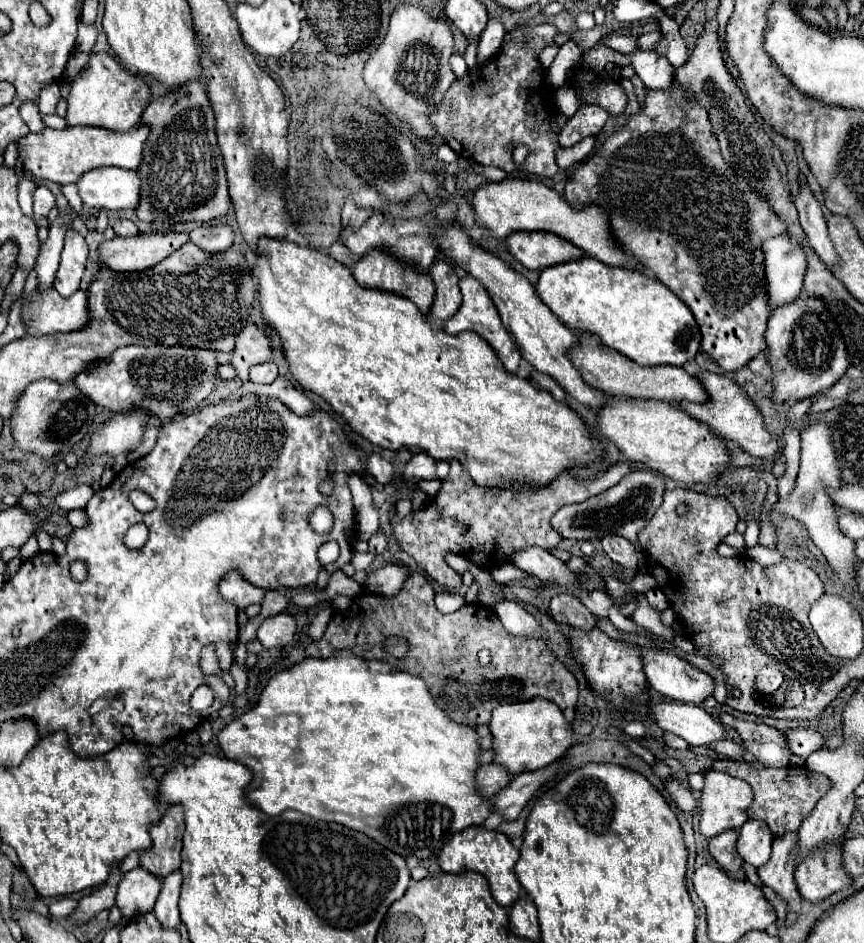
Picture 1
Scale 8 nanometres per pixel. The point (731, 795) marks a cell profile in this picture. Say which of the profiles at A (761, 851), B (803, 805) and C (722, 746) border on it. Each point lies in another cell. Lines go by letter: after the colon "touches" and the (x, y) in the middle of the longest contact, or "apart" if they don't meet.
A: touches (742, 824)
B: touches (744, 781)
C: apart

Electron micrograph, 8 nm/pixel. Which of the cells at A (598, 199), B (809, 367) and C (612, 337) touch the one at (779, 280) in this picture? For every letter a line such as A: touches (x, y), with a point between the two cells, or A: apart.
A: touches (764, 270)
B: touches (785, 305)
C: apart

